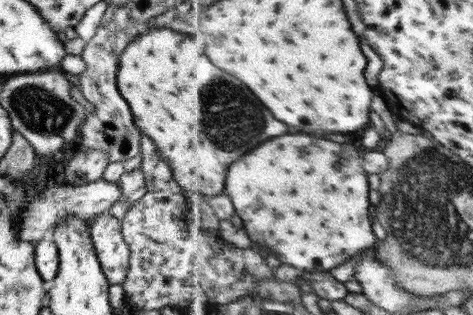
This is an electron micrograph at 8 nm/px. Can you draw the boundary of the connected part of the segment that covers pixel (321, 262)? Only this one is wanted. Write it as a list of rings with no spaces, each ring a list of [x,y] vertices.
[[[282,135],[250,151],[228,171],[226,193],[244,219],[252,241],[284,255],[284,263],[308,271],[330,271],[354,255],[370,249],[378,239],[370,223],[370,185],[362,169],[362,157],[354,145],[318,139],[312,135]]]

